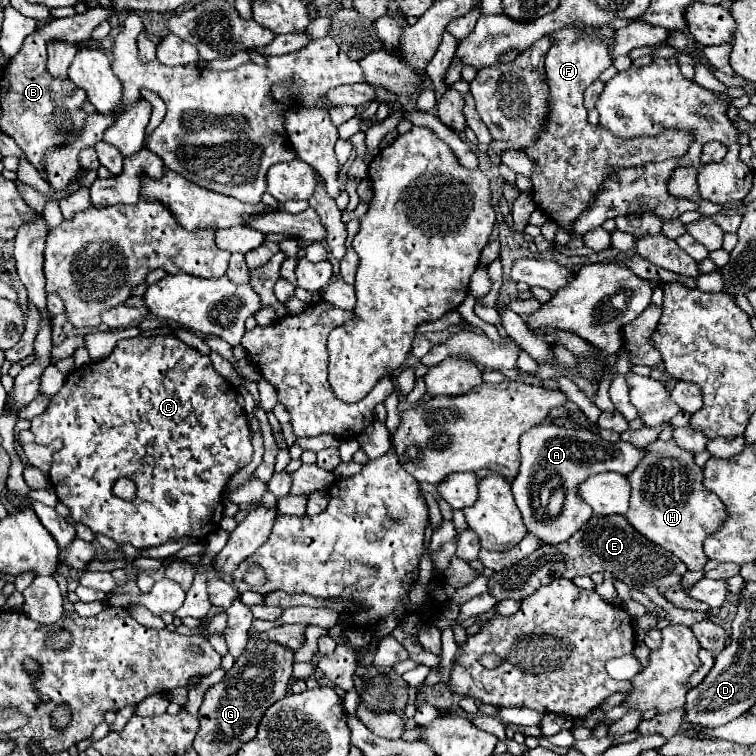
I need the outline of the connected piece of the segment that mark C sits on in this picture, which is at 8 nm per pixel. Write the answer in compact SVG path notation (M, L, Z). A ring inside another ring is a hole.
M136 336L136 338L118 340L116 348L112 350L112 354L108 358L90 362L90 364L86 364L82 368L76 368L68 374L62 390L54 398L50 398L48 408L42 414L32 418L32 428L30 430L36 436L36 444L48 446L56 438L60 438L64 442L64 446L58 452L54 452L52 468L48 472L48 478L50 478L50 484L52 484L58 500L70 510L70 516L76 522L86 524L92 532L110 536L118 544L132 544L138 550L154 548L154 546L166 544L168 540L178 540L180 536L200 540L200 538L206 538L208 534L216 532L218 526L220 526L220 520L224 516L224 502L222 502L224 486L226 486L226 482L230 480L232 474L236 474L240 468L244 468L252 460L252 442L250 442L252 434L250 434L248 418L236 402L236 388L226 384L226 380L214 370L208 356L202 356L200 352L188 348L176 336L150 336L150 338ZM122 476L130 478L136 484L136 498L130 500L130 502L114 496L114 492L112 492L114 482Z

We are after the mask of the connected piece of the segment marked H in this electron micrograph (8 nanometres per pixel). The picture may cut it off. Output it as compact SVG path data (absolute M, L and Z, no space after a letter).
M656 440L648 446L648 454L628 476L632 500L626 518L648 540L676 552L688 570L702 570L708 562L702 546L708 534L720 530L728 512L714 494L702 486L702 470L694 464L694 454L678 448L674 440Z

